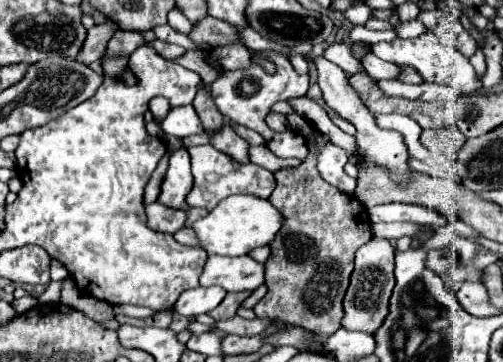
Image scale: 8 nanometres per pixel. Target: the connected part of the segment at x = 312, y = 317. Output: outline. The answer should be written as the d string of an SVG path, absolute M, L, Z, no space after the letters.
M311 145L309 154L296 169L276 171L276 189L270 203L284 213L286 221L272 241L272 257L266 261L268 293L254 307L260 319L272 319L286 327L302 327L322 341L342 327L342 299L354 269L354 253L370 241L368 215L366 227L360 213L366 213L358 199L340 193L326 183L317 169L318 147Z

